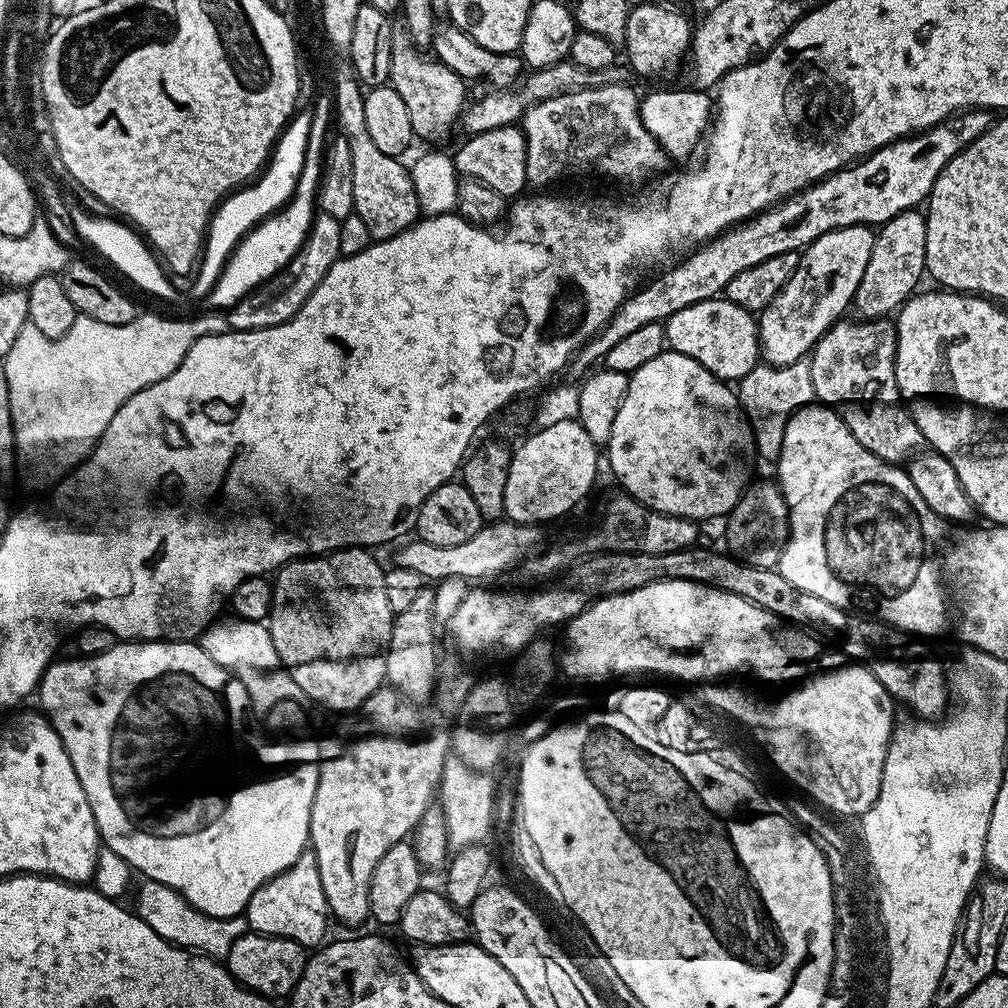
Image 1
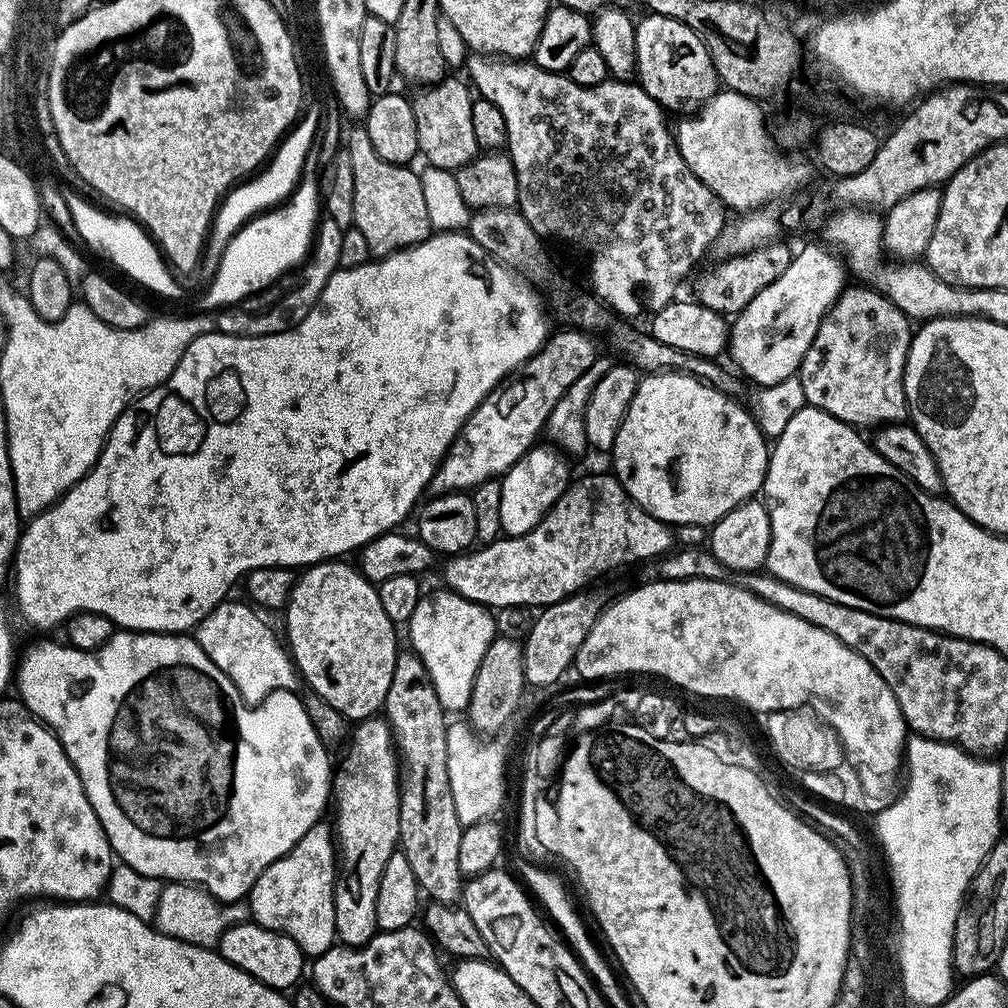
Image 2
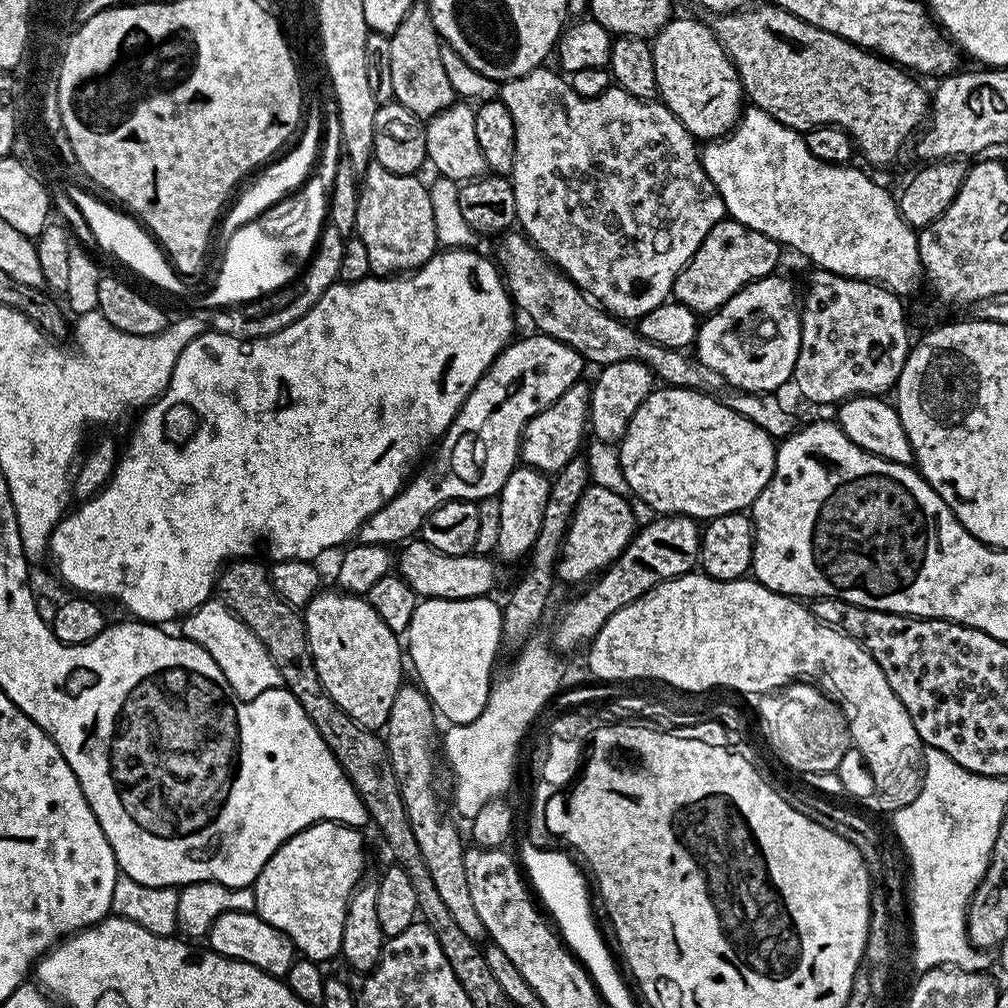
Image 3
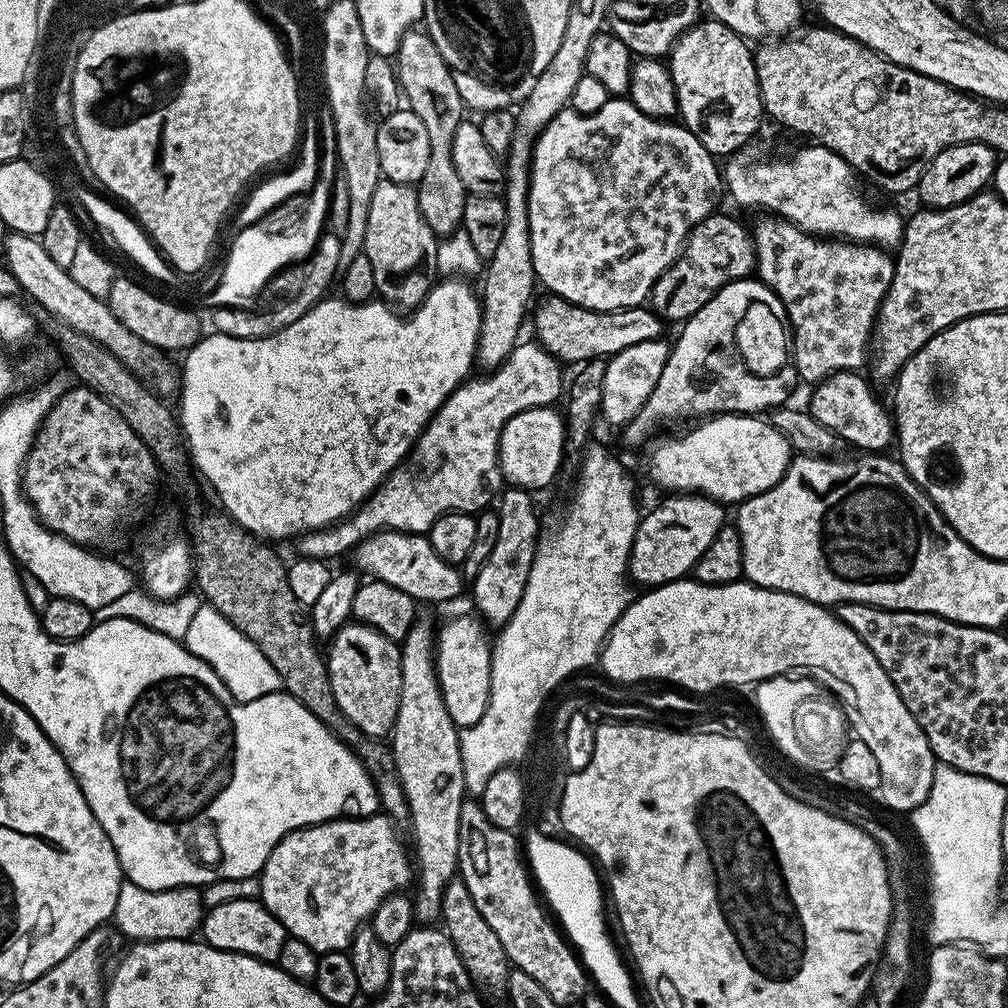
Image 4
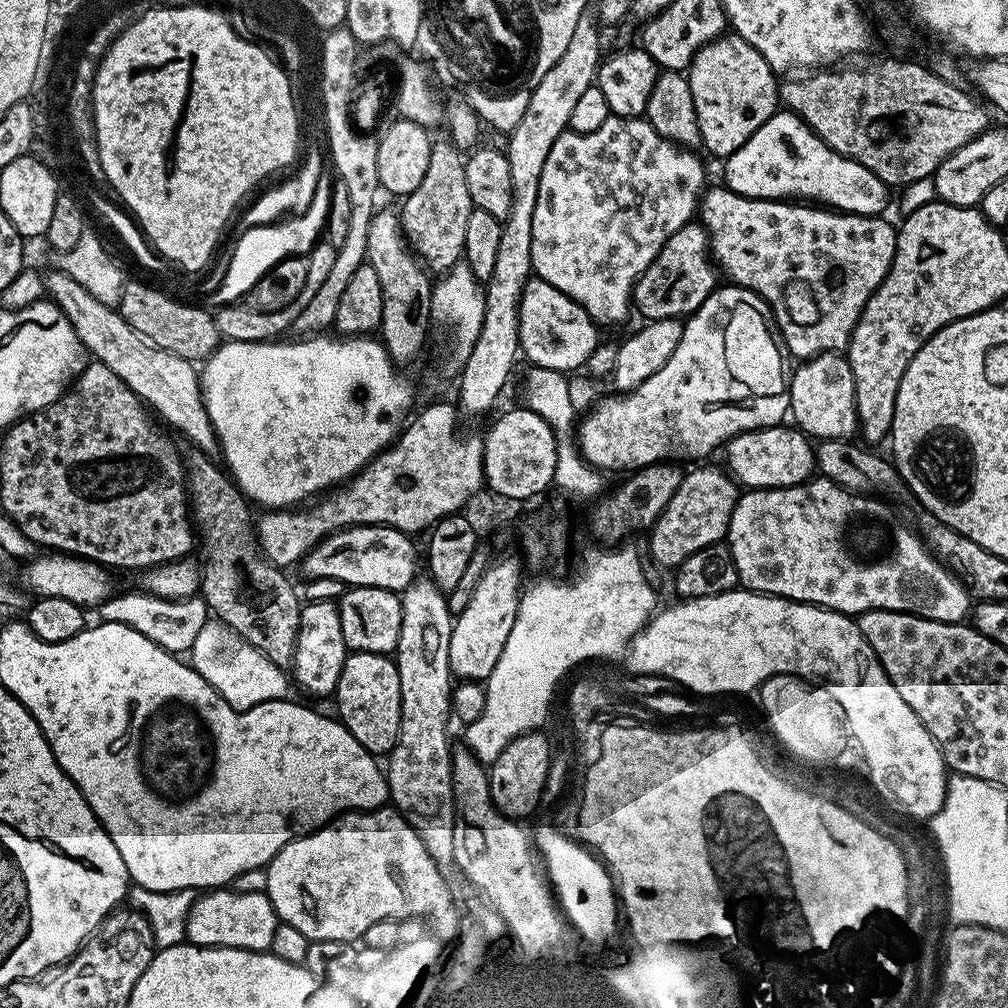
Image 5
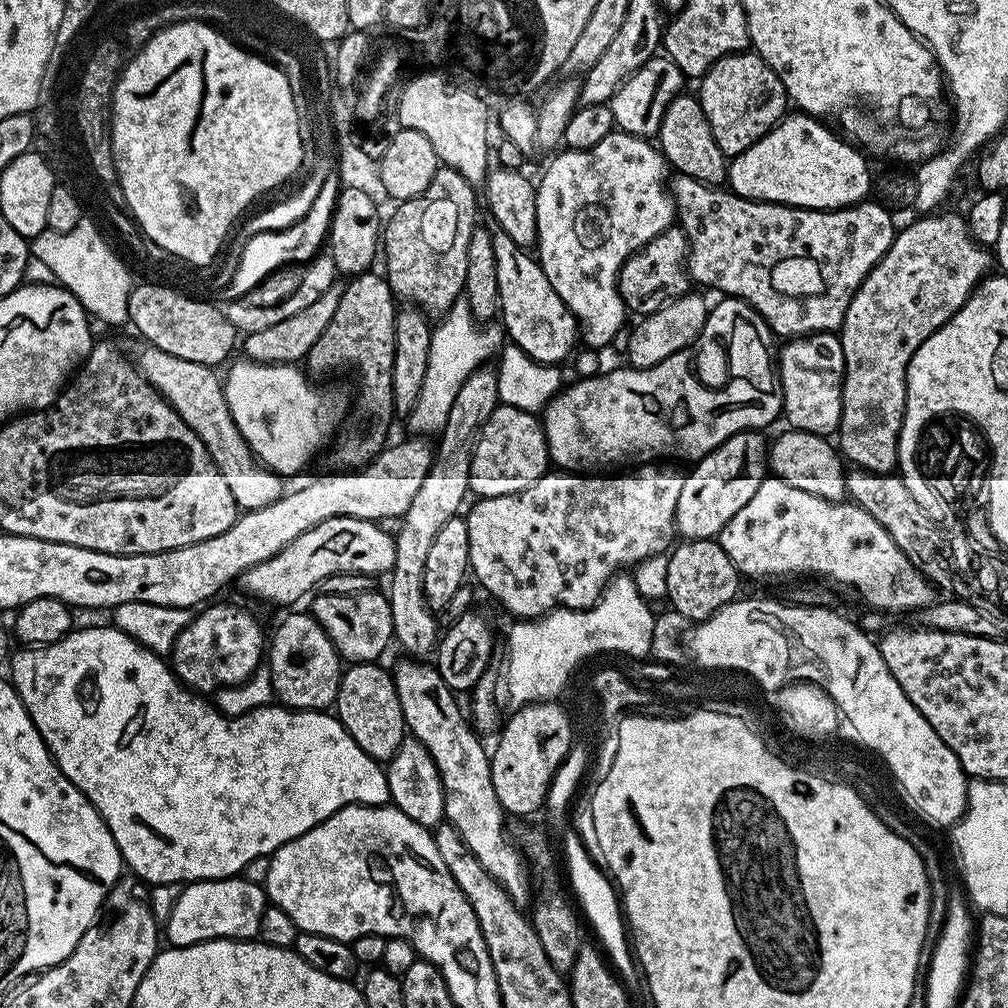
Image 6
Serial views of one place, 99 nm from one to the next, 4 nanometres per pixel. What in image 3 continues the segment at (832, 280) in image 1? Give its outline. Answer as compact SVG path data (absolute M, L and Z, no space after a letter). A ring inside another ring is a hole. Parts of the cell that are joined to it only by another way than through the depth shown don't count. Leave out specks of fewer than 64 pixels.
M780 274L748 284L699 325L694 355L742 392L776 392L792 380L800 349L798 292Z

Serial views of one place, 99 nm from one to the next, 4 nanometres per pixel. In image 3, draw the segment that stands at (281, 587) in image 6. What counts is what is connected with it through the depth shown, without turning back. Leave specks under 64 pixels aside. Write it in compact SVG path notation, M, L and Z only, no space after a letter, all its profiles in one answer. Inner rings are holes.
M413 538L403 545L404 553L398 556L398 572L405 582L416 592L417 597L433 600L465 600L488 596L496 584L496 568L489 557L469 554L455 556L442 554L442 550L434 550L427 542Z

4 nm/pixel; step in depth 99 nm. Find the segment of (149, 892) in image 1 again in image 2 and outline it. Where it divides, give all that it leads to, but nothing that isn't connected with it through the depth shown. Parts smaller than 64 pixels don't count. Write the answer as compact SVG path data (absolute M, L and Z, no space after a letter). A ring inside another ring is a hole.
M168 882L163 885L161 896L158 898L154 927L156 931L170 938L190 942L199 948L215 949L226 930L249 923L249 920L250 909L247 899L225 902L216 900L199 884Z

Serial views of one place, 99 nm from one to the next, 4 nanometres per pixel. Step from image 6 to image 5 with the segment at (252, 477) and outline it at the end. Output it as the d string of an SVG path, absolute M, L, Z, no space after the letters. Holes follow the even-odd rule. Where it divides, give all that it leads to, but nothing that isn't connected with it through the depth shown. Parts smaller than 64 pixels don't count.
M56 270L48 277L45 275L42 283L52 303L60 307L66 318L70 318L70 326L74 326L74 334L78 334L84 347L99 363L114 370L114 374L118 374L121 382L138 399L143 400L169 429L177 428L192 443L193 449L205 454L217 451L216 432L212 429L204 405L200 374L193 361L182 358L178 354L170 354L170 350L162 350L162 346L138 334L138 330L134 330L134 326L130 326L130 322L126 322L113 305L98 302L98 298L94 298L94 294L86 290L86 286L74 282L70 274Z

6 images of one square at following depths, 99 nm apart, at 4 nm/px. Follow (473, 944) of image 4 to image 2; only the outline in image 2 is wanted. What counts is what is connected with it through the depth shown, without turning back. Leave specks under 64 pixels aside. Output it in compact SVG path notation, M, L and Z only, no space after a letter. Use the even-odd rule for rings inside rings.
M397 651L394 678L390 678L390 690L386 690L382 716L392 731L392 743L400 762L399 851L406 854L406 859L414 869L414 878L418 878L420 883L420 891L426 894L429 901L455 905L461 899L466 883L466 877L458 866L458 850L465 825L460 823L458 810L454 810L454 794L450 794L450 770L446 770L446 730L450 720L442 702L438 702L438 694L434 694L430 670L426 670L422 658L418 658L416 652Z

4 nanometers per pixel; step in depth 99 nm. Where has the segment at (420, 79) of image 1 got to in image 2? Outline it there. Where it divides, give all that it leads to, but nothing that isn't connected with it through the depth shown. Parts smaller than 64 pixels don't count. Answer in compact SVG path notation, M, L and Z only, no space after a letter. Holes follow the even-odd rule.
M445 78L439 84L421 87L417 91L420 93L411 97L414 126L418 126L419 155L425 156L433 168L461 168L481 151L480 140L476 137L476 120L472 117L473 93L469 85L461 80Z

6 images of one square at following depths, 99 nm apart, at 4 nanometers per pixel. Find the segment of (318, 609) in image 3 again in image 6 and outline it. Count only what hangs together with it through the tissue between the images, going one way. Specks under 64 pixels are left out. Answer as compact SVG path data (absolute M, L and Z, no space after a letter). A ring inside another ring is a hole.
M379 663L352 664L343 669L340 689L334 705L340 725L377 762L387 762L406 738L406 725L402 706L398 702L396 682L391 671L379 668Z

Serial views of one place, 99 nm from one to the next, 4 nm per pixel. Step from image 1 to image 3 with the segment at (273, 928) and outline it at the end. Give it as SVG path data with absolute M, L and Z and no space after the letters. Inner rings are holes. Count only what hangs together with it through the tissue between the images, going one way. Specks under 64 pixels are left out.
M321 820L318 824L312 824L309 828L303 828L298 834L294 834L285 844L278 846L278 850L266 862L266 866L262 866L262 870L258 874L255 882L256 889L256 915L263 918L266 922L270 922L270 926L274 926L278 930L282 930L291 940L292 945L296 947L297 953L301 957L317 962L325 962L333 955L339 953L342 946L342 926L346 926L346 910L353 892L356 891L361 883L360 875L364 872L364 835L365 833L358 828L352 828L349 824L341 824L335 820Z

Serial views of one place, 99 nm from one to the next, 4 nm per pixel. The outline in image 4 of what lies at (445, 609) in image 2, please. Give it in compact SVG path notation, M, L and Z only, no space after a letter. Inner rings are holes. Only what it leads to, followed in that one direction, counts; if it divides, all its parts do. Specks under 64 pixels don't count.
M475 615L456 616L445 622L436 632L436 677L450 710L450 718L459 729L469 728L486 714L490 698L490 670L492 650L485 625Z

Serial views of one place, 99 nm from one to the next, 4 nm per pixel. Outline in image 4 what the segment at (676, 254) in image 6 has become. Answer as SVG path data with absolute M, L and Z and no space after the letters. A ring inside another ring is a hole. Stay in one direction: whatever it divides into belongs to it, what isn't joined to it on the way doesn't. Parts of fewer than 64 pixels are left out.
M710 215L702 222L698 222L698 226L692 228L687 240L684 241L684 250L680 253L680 257L661 274L658 282L654 282L650 307L665 322L671 322L671 320L686 321L695 312L702 310L702 306L706 306L706 302L710 302L710 298L714 298L714 294L718 294L718 290L722 290L735 280L751 277L755 266L756 243L752 240L751 231L747 227L744 229L732 216Z

